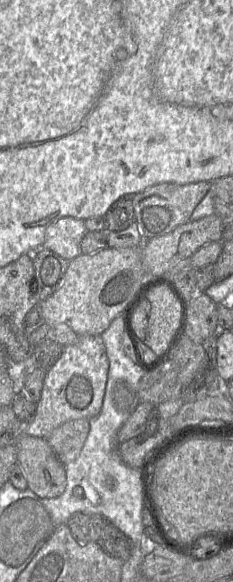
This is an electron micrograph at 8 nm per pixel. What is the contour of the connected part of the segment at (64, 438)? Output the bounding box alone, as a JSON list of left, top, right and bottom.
[46,418,89,465]

